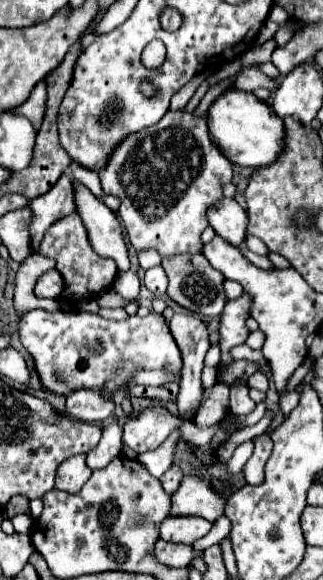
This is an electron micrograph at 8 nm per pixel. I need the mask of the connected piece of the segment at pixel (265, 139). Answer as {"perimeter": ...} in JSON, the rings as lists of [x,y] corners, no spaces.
{"perimeter":[[[227,89],[221,93],[207,111],[207,125],[211,139],[225,153],[231,163],[245,167],[263,167],[277,159],[283,149],[283,121],[269,109],[267,103],[259,101],[253,93],[241,89]]]}

